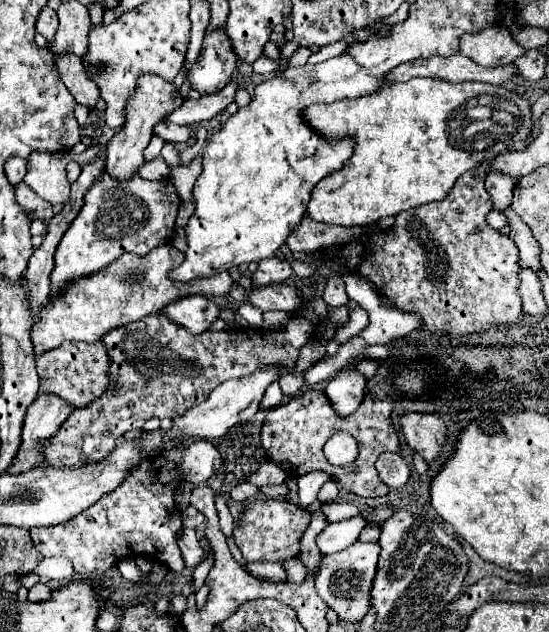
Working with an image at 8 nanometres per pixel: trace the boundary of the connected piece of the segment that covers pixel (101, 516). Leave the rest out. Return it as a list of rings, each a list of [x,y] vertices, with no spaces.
[[[196,440],[190,446],[180,446],[168,456],[142,460],[112,492],[104,494],[94,506],[86,508],[76,518],[58,524],[30,530],[32,542],[42,556],[68,558],[78,574],[104,572],[124,558],[144,556],[152,562],[162,562],[166,568],[184,570],[184,558],[178,546],[182,532],[182,516],[174,500],[178,482],[206,482],[222,466],[218,448],[208,440]]]

